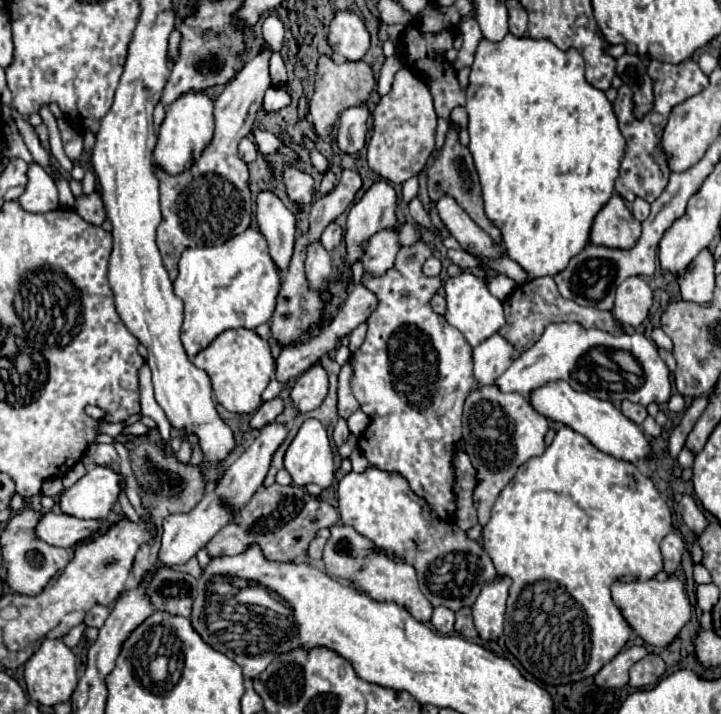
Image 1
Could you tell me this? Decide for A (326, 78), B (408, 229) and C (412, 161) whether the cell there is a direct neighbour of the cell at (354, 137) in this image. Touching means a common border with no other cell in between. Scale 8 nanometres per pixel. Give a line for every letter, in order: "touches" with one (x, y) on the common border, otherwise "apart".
A: touches (343, 110)
B: apart
C: touches (367, 139)

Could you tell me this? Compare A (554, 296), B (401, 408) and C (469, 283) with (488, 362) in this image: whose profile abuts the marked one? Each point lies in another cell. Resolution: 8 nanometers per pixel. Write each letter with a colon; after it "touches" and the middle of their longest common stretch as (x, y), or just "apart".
A: touches (508, 342)
B: touches (473, 366)
C: touches (486, 339)

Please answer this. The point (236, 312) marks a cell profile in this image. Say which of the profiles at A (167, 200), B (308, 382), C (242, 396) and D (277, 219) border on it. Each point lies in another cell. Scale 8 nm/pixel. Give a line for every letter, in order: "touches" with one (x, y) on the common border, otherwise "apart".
A: touches (206, 246)
B: apart
C: touches (219, 334)
D: touches (268, 250)

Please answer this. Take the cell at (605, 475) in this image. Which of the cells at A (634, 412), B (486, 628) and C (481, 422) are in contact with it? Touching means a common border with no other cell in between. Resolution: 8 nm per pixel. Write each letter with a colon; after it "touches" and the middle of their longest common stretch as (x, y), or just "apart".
A: apart
B: touches (506, 599)
C: touches (508, 482)

